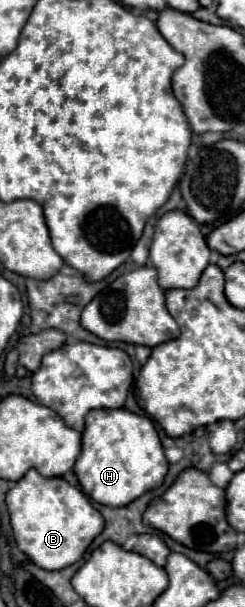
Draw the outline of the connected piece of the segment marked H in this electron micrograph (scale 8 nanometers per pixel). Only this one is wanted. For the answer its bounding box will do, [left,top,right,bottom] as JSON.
[75,408,169,508]

